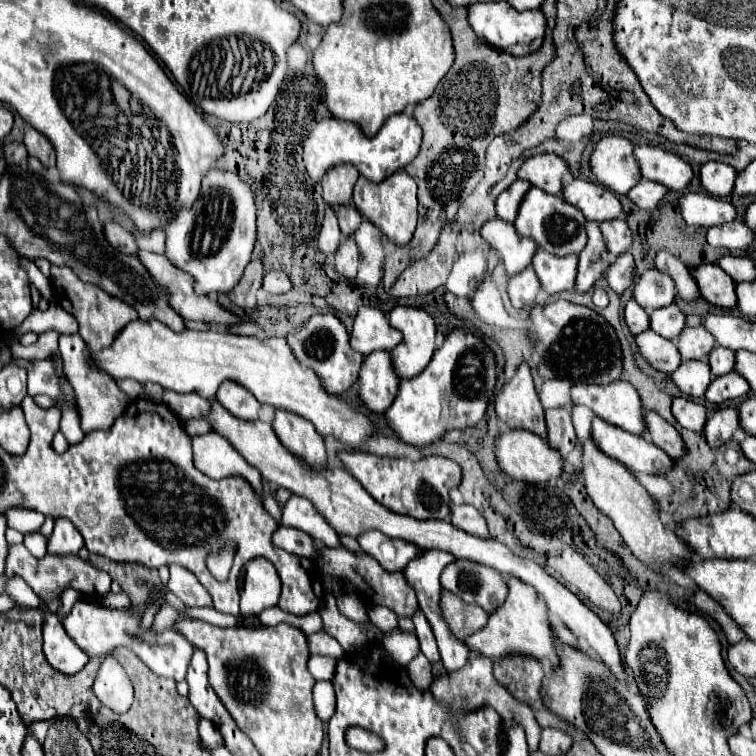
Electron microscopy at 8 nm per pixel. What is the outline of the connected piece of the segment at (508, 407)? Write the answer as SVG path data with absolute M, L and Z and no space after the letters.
M527 363L519 365L515 377L507 381L501 393L495 397L495 411L497 417L511 429L527 429L547 437L543 405Z

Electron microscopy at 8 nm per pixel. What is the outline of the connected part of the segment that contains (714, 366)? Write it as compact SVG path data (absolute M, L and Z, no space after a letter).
M715 347L709 355L709 365L715 377L725 375L729 371L733 371L735 367L735 351L733 349L725 349L725 347Z

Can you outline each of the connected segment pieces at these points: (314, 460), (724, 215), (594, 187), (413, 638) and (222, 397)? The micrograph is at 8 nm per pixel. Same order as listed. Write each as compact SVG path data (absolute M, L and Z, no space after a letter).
M275 409L273 429L281 439L281 443L291 453L303 457L303 461L307 461L309 465L325 465L323 439L309 421L285 409Z
M687 193L679 199L679 209L685 223L695 227L713 227L737 217L737 211L729 201L709 193Z
M573 179L563 189L565 201L577 205L589 221L607 221L621 217L621 203L617 195L599 183L587 179Z
M401 629L385 631L383 647L399 665L409 665L419 655L419 639L415 631L401 631Z
M223 381L217 391L217 401L235 417L243 421L257 421L261 403L235 381Z

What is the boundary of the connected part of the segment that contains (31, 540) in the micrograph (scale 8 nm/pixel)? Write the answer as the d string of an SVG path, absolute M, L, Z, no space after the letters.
M41 531L35 533L27 533L23 545L29 549L29 553L37 559L43 559L47 555L47 537L43 537Z

